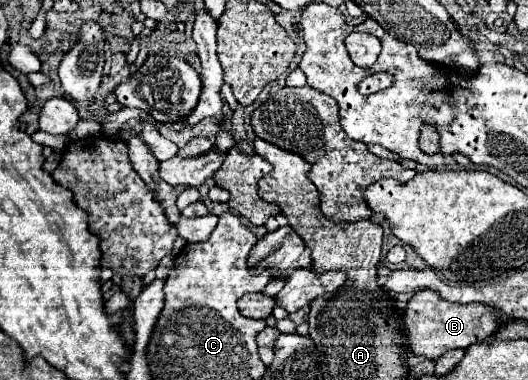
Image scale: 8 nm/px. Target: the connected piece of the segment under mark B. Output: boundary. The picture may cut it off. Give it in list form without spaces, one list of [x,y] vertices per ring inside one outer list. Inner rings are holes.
[[[421,289],[417,291],[407,309],[405,309],[405,323],[409,335],[409,349],[417,355],[425,355],[427,359],[439,359],[449,349],[467,349],[473,343],[485,341],[497,331],[499,311],[485,303],[451,303],[445,301],[437,291]]]

